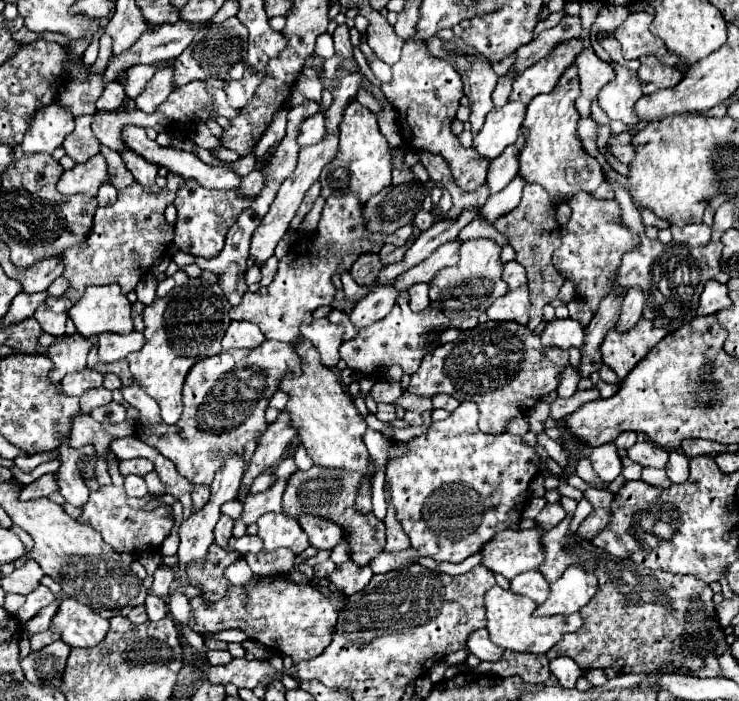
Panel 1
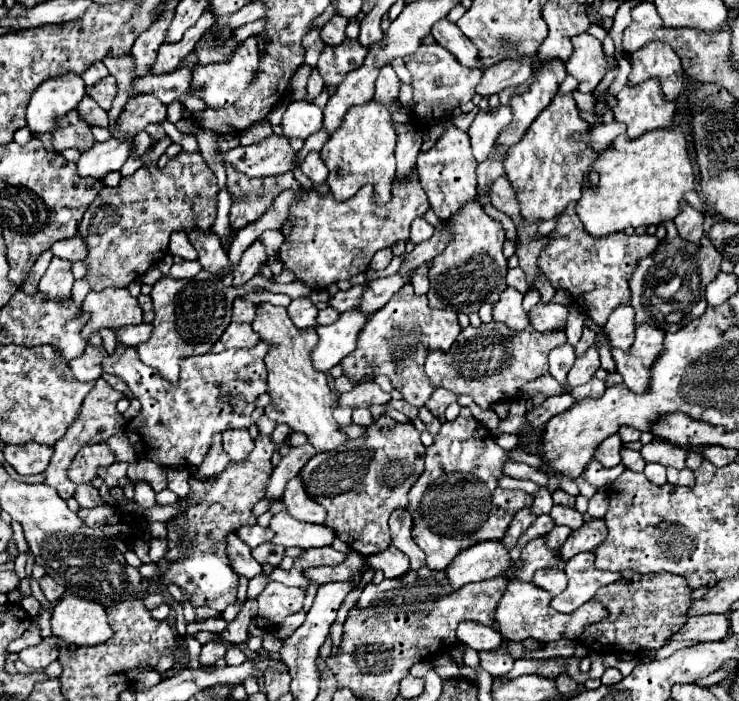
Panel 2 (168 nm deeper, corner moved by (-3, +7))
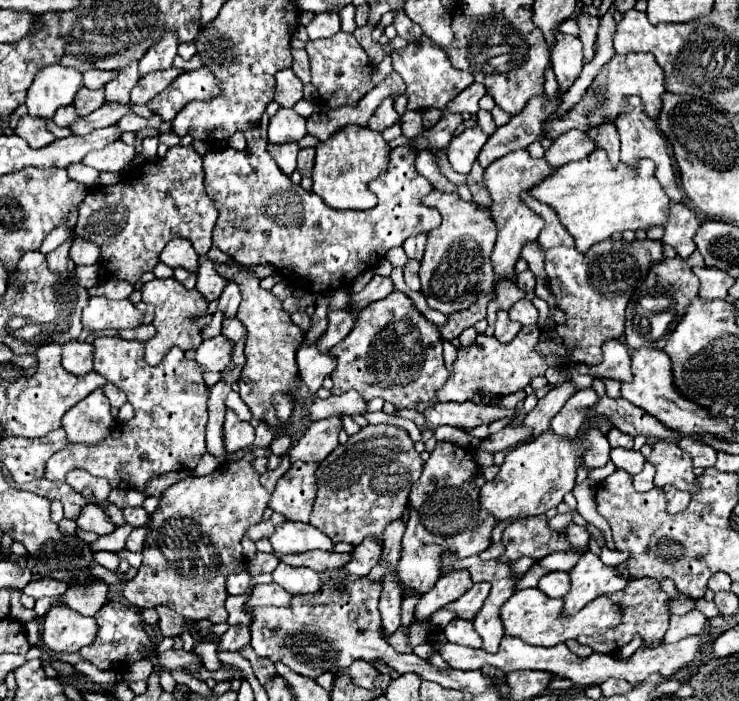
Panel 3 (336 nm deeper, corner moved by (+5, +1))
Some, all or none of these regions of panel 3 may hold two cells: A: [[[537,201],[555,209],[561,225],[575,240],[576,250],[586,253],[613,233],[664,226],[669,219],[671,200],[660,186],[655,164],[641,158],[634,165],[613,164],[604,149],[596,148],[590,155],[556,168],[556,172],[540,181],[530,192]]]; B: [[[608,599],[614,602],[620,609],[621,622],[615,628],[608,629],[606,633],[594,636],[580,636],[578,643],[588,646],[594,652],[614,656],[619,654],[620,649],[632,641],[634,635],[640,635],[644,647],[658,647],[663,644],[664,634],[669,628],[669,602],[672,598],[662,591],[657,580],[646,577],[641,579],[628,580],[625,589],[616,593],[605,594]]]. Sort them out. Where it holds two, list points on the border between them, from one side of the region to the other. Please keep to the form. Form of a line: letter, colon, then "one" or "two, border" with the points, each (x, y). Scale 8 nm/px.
A: one
B: one

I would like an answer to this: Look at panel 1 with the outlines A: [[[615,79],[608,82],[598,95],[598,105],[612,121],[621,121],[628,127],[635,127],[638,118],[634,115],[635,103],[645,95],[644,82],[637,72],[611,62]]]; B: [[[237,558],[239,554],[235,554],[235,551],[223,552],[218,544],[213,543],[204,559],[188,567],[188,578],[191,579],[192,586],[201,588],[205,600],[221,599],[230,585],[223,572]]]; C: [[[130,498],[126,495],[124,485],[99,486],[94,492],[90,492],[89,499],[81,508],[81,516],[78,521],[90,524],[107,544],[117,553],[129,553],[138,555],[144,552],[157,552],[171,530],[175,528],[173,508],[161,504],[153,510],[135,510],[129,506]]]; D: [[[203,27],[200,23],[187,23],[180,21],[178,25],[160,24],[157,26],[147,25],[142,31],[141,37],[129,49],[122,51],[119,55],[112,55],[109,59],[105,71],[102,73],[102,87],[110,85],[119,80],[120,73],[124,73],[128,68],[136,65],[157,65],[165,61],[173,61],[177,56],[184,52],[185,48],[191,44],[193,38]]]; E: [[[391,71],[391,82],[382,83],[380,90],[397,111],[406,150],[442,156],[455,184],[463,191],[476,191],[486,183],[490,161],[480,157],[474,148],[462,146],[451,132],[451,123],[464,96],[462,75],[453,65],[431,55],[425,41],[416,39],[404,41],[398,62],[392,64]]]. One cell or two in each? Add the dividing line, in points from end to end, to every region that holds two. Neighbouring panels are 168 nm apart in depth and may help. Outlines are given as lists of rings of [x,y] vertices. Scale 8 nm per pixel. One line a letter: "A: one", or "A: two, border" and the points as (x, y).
A: one
B: one
C: one
D: one
E: one

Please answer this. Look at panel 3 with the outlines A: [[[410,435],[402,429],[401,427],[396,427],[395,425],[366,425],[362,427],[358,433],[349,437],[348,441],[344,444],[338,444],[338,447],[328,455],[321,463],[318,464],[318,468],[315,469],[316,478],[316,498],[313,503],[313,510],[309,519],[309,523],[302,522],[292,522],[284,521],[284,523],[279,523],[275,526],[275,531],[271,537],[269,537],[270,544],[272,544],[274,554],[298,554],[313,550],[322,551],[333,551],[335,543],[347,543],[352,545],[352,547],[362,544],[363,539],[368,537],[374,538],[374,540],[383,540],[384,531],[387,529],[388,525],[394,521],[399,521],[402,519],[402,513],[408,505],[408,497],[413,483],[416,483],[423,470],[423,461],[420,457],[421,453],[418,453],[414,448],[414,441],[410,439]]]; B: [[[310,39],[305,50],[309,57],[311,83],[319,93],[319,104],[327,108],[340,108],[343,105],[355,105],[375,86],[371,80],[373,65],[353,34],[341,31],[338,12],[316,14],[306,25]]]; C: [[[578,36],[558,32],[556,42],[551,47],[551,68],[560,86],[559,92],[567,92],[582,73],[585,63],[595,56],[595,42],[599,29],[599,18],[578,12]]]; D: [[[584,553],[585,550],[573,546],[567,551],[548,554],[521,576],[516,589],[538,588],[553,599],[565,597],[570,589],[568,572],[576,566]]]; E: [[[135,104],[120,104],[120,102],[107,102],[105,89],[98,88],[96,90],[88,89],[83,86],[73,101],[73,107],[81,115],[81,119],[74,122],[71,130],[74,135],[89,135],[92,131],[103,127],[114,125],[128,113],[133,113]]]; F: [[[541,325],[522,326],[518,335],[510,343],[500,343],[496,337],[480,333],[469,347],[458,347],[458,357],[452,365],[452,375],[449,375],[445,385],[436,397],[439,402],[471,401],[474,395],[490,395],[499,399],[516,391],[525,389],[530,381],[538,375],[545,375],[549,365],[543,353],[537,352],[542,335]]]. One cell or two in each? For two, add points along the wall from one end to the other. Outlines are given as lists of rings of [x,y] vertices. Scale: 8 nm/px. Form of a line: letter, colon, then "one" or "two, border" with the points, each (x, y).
A: two, border (309, 523), (321, 530), (334, 544)
B: two, border (340, 31), (331, 36), (310, 40)
C: two, border (577, 36), (582, 44), (582, 59), (585, 62)
D: two, border (567, 572), (563, 570), (547, 572), (537, 582), (537, 587)
E: two, border (107, 102), (94, 110), (81, 117)
F: one

